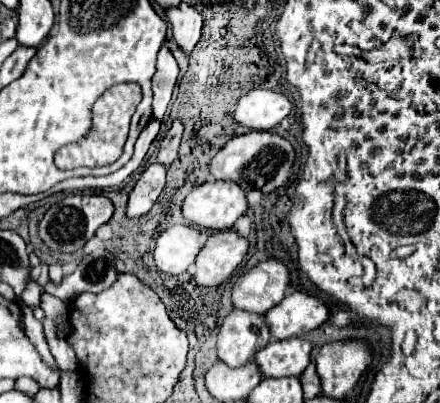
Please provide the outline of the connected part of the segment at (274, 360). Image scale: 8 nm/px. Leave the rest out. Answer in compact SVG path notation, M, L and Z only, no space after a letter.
M305 339L271 341L253 359L263 377L297 377L309 365L311 343Z

